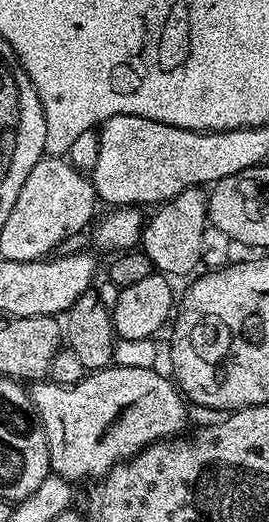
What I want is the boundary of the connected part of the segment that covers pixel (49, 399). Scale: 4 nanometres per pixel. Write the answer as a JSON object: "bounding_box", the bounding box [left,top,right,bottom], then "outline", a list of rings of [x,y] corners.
{"bounding_box":[28,364,187,484],"outline":[[[111,364],[104,370],[87,373],[75,386],[61,386],[49,380],[33,383],[28,393],[46,430],[51,471],[71,484],[85,478],[101,480],[113,466],[153,442],[181,435],[186,426],[187,403],[177,385],[156,371]]]}

